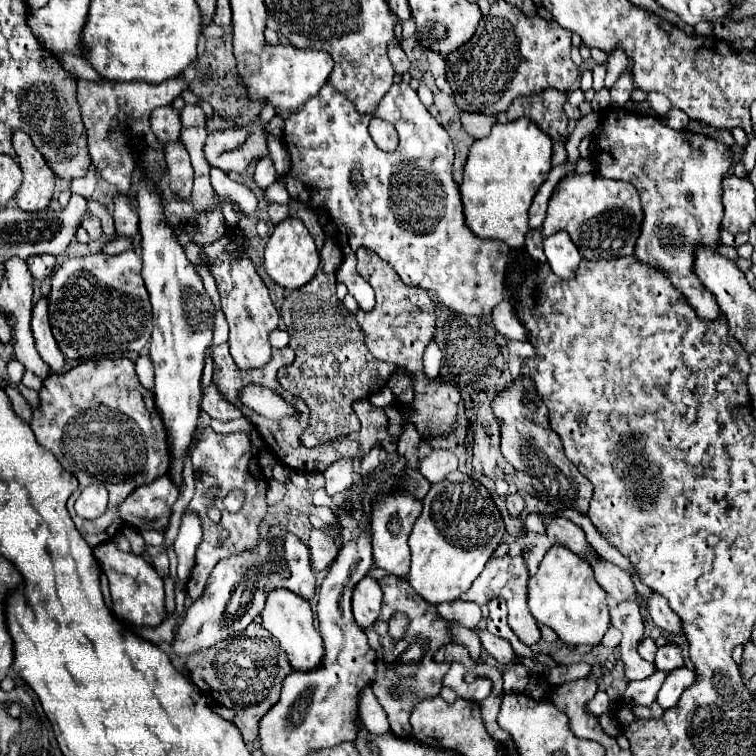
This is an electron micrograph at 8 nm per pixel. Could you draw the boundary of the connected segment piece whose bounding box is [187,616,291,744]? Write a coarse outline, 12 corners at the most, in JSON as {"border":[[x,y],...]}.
{"border":[[257,616],[187,658],[245,744],[279,700],[287,654]]}

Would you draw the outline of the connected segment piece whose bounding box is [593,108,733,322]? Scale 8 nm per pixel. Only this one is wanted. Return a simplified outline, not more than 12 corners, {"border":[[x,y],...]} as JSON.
{"border":[[625,108],[599,114],[597,172],[641,198],[635,258],[719,318],[697,246],[719,246],[733,152]]}

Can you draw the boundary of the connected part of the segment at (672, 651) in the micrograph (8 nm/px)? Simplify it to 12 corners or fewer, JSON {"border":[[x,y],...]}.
{"border":[[665,644],[657,650],[655,668],[671,672],[683,666],[681,648]]}

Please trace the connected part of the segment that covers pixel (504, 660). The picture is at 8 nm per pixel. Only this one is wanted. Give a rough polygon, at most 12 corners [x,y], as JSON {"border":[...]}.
{"border":[[477,630],[483,648],[499,662],[513,664],[515,650],[489,630]]}

